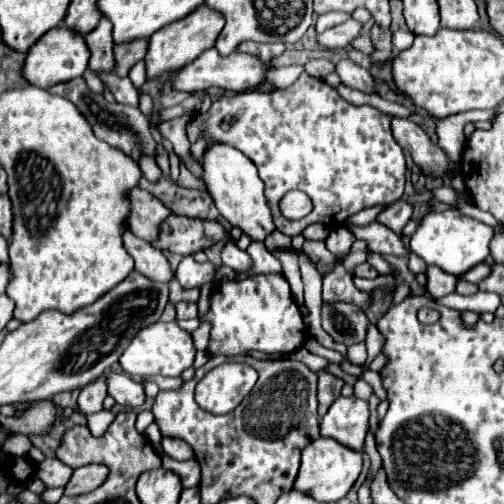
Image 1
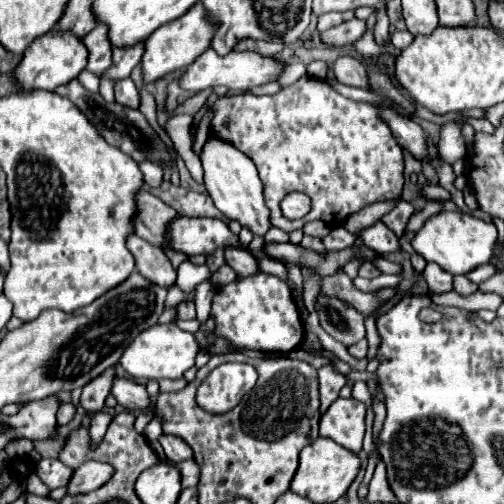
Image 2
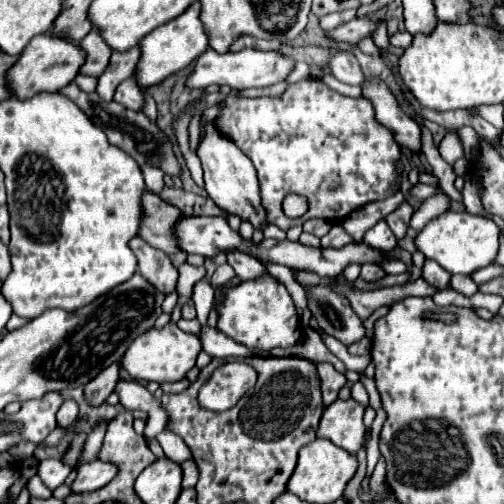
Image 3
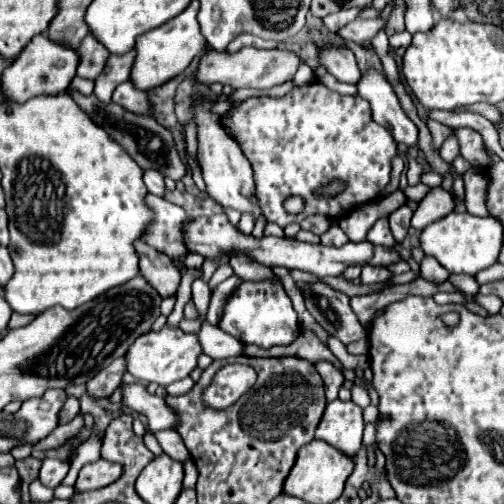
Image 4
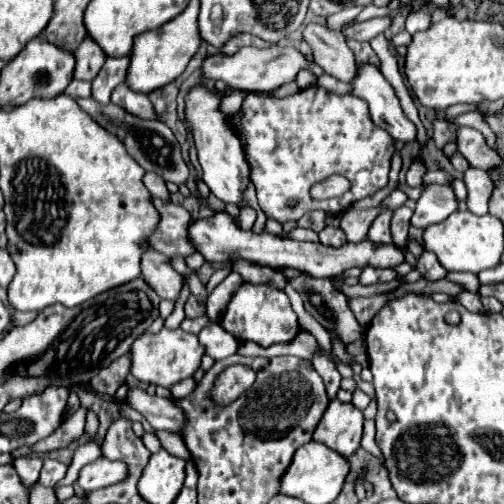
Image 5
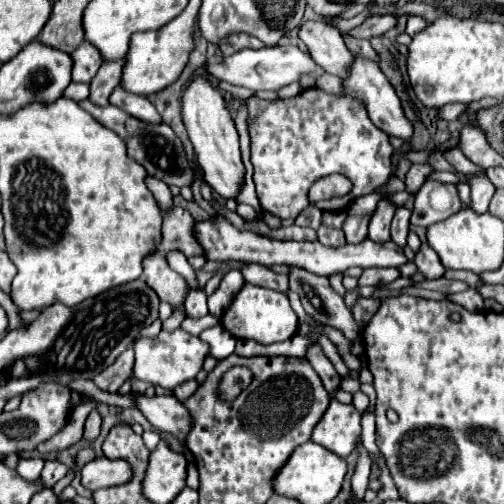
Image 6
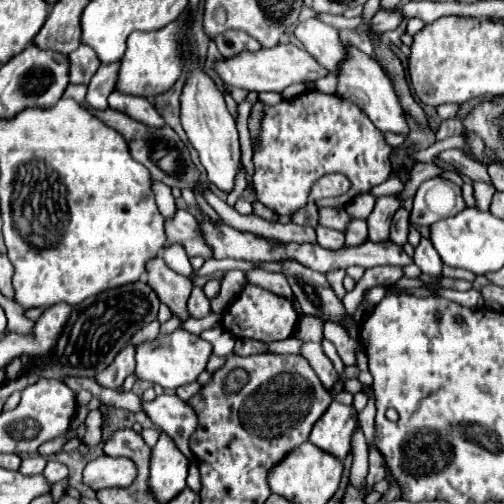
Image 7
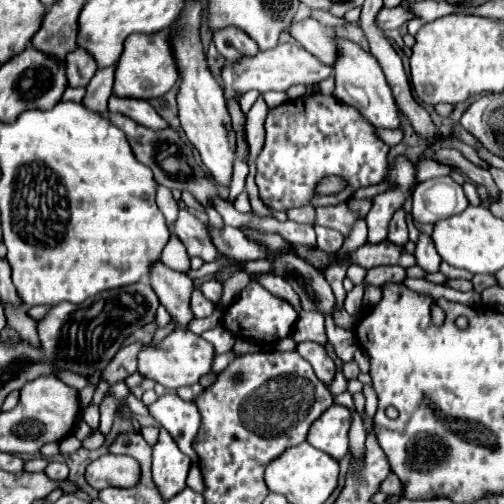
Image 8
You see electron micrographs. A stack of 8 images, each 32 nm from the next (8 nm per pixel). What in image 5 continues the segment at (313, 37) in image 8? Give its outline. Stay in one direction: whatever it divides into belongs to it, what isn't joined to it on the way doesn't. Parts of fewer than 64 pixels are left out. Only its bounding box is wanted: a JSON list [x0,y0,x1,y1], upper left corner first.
[302,22,356,82]

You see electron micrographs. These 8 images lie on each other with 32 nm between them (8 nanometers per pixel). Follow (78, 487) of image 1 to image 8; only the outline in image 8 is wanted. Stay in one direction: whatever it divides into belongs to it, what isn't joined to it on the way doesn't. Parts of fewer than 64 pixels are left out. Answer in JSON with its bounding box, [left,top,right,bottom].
[86,454,140,490]

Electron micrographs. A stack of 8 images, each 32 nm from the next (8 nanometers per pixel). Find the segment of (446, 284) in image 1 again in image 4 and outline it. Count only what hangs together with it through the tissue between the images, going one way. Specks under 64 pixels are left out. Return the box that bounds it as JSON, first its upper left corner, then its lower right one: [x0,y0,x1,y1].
[420,256,448,282]

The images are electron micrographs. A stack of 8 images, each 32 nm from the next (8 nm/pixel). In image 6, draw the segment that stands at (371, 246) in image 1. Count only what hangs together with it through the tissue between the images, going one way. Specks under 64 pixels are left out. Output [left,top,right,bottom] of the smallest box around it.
[368,198,396,242]

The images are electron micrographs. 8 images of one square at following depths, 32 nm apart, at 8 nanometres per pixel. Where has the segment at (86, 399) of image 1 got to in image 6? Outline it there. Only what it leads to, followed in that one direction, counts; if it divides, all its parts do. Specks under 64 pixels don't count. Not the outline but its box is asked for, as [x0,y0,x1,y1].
[94,348,132,392]

